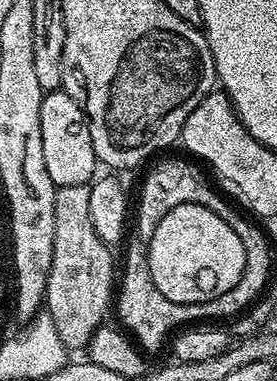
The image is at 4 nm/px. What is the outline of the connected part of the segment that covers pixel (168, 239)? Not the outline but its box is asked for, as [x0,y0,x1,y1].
[146,204,246,306]

